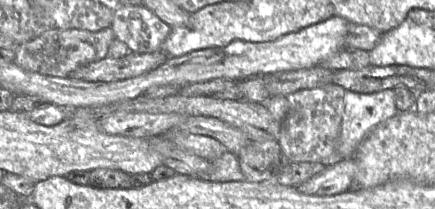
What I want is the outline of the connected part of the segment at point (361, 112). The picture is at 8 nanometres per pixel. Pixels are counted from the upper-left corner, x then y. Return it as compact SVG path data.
M394 89L374 93L345 91L344 113L336 152L343 158L352 158L364 138L381 122L395 116L396 95Z

